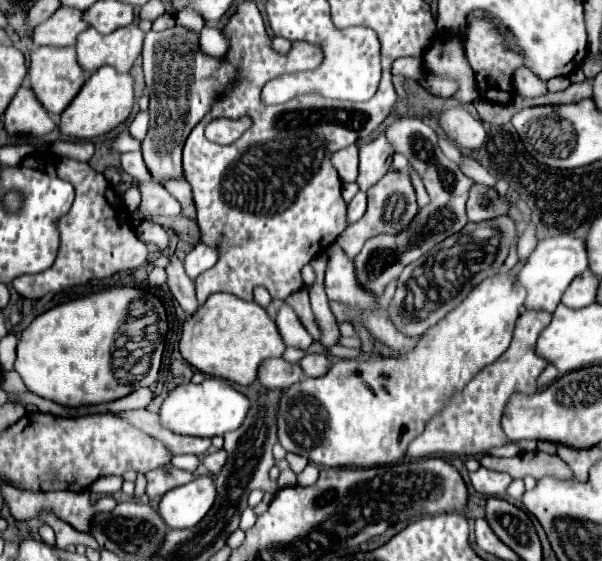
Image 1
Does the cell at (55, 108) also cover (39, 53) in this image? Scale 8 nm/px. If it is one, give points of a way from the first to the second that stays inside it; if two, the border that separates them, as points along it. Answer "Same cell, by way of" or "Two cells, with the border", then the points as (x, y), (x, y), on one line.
Same cell, by way of (53, 99), (50, 61)

